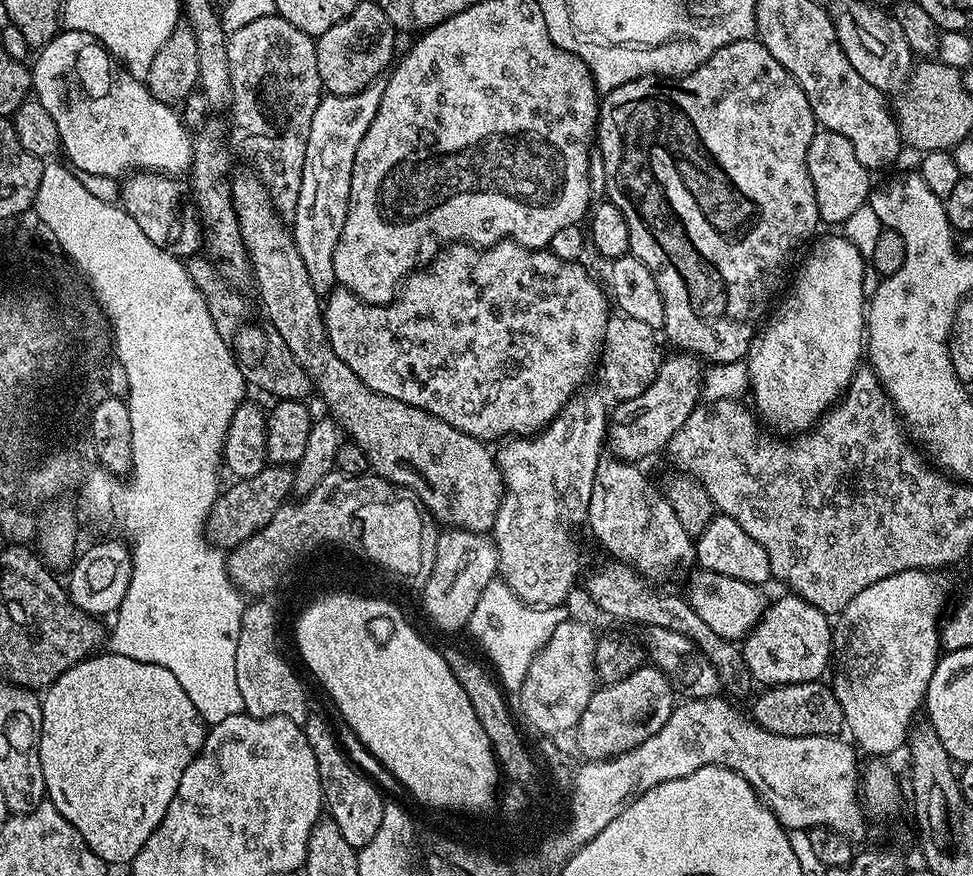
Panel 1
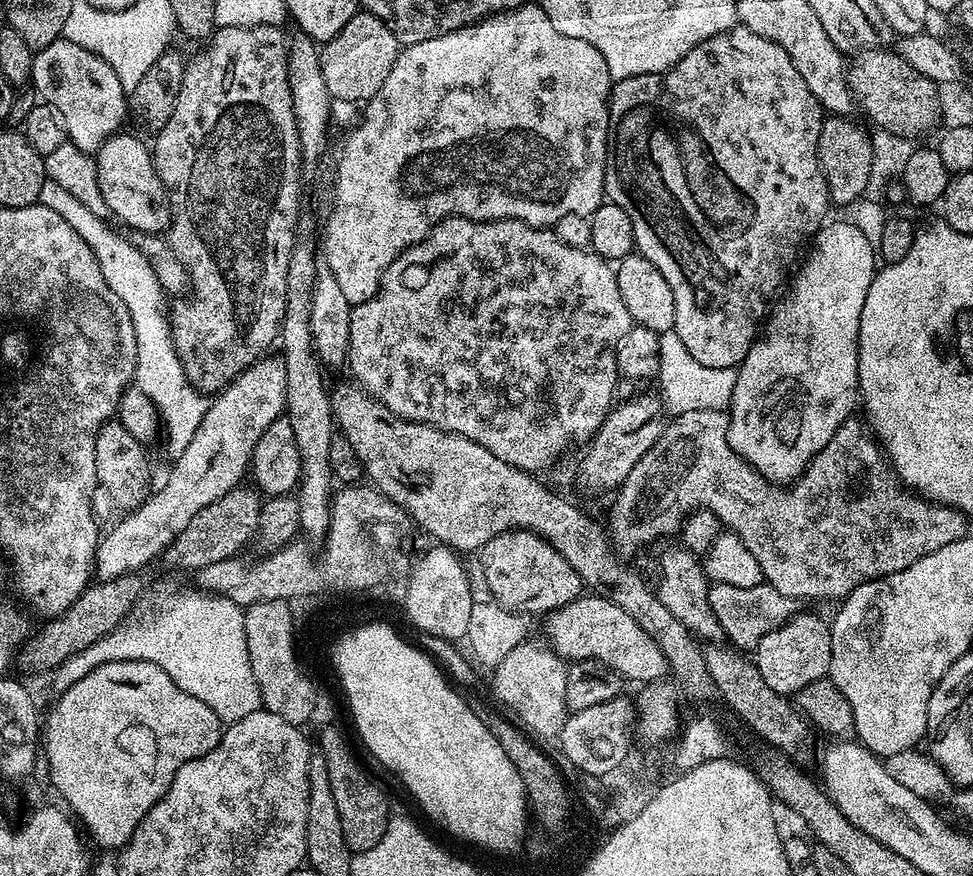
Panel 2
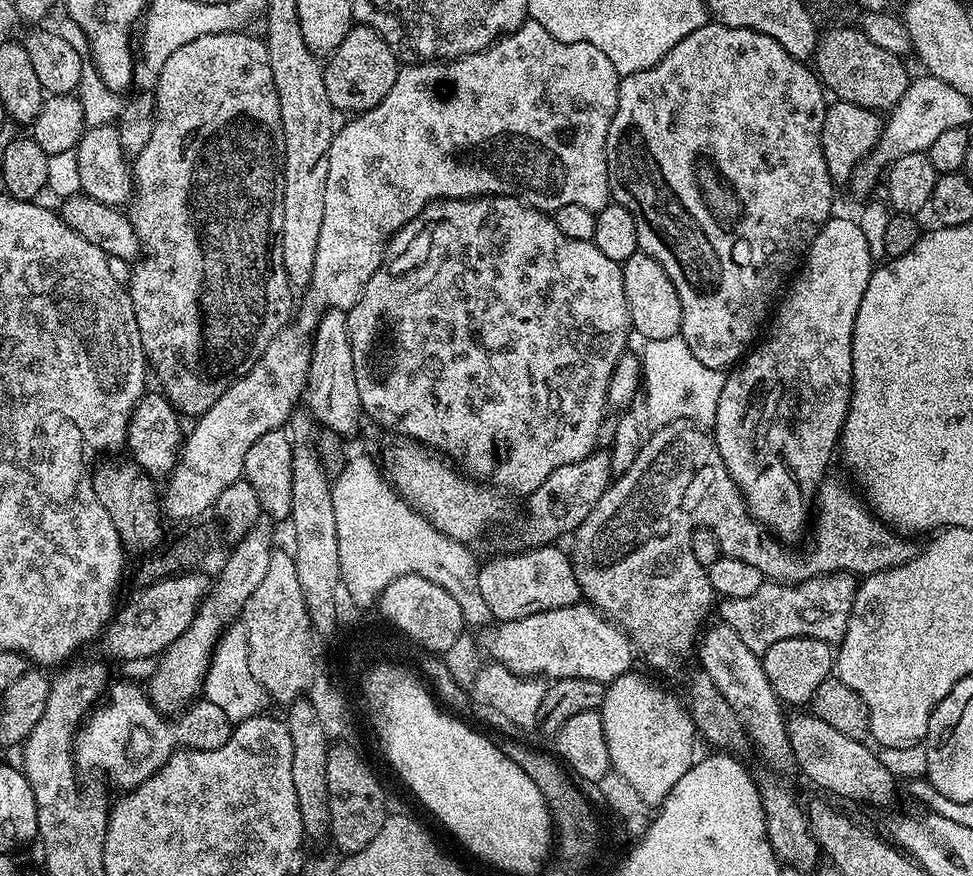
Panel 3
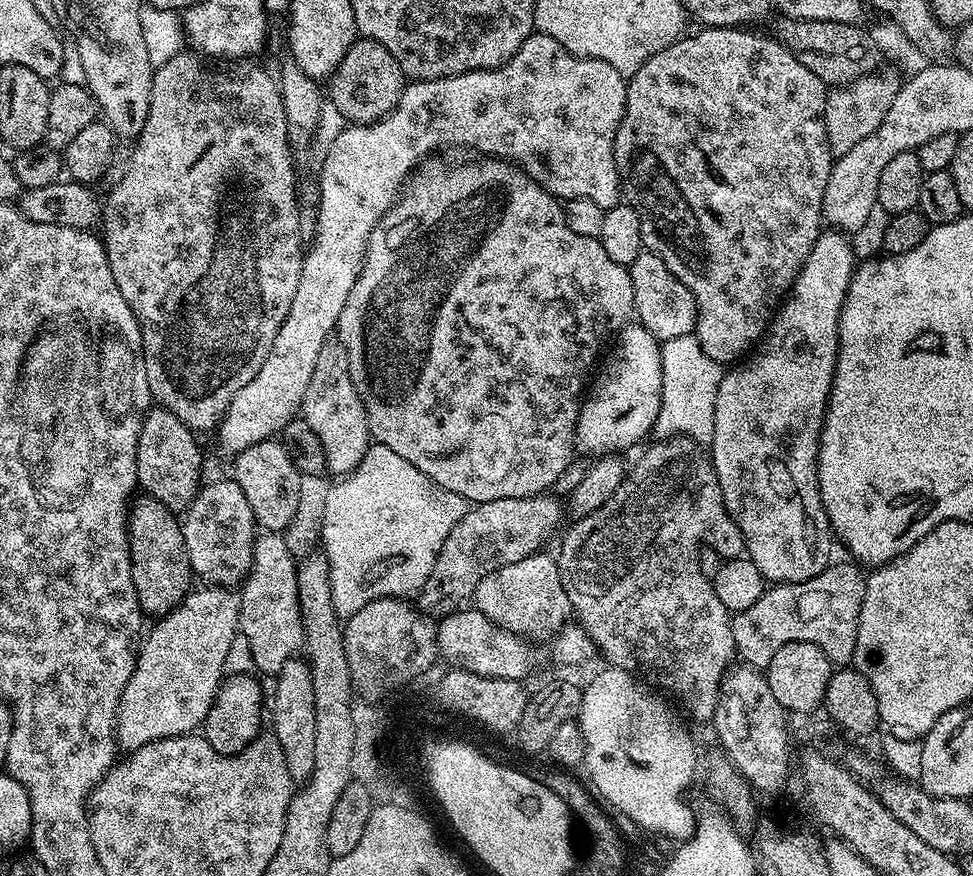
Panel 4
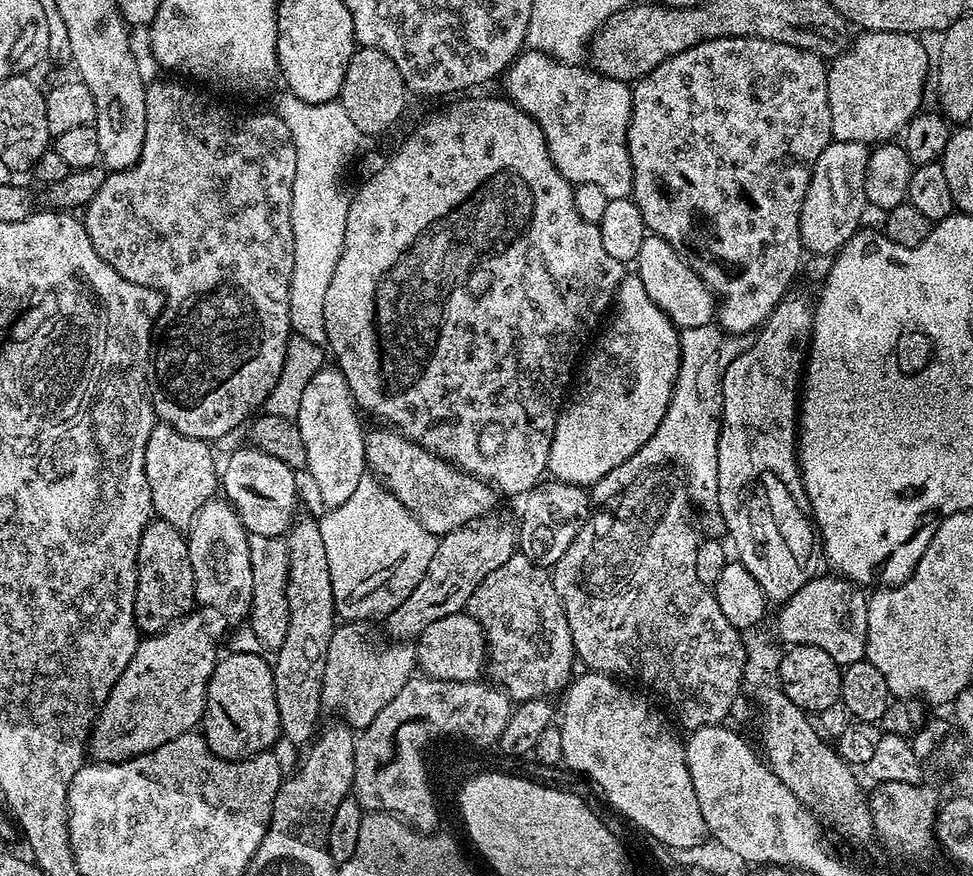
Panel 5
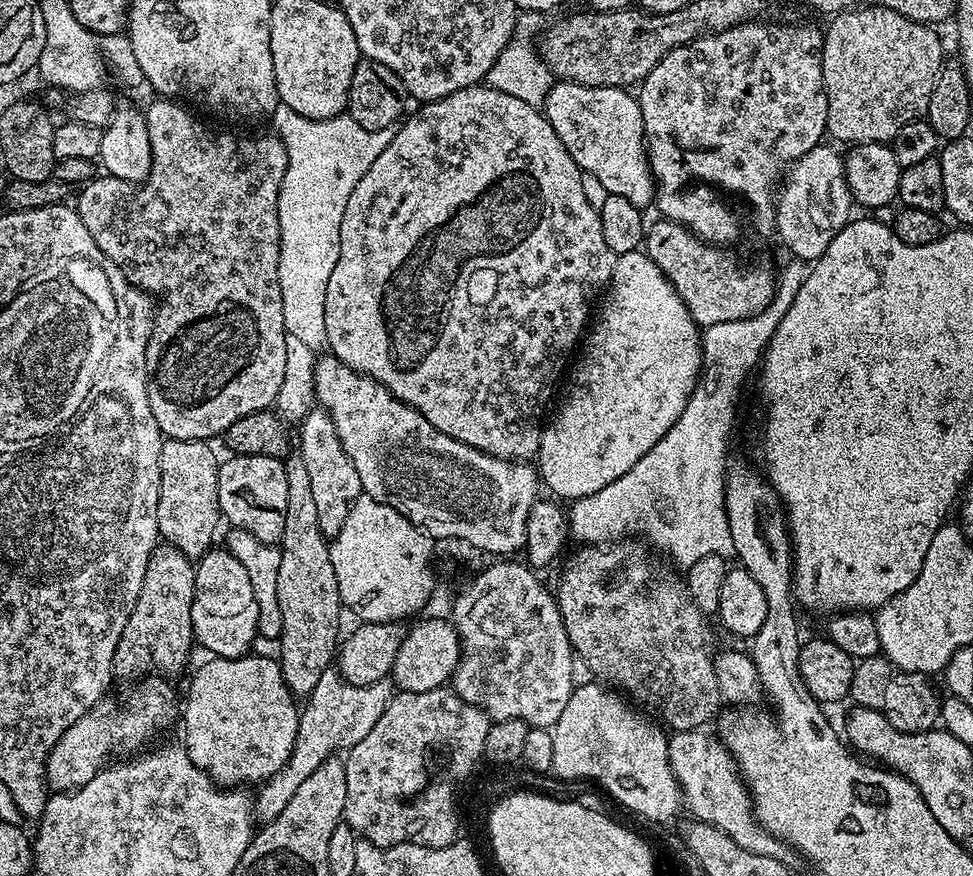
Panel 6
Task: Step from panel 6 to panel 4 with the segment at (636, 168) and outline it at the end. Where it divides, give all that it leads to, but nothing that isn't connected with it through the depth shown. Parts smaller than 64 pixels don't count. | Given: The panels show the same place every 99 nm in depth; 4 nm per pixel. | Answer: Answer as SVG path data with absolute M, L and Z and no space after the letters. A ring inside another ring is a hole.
M533 31L532 35L526 38L526 42L522 42L518 54L514 54L514 58L510 58L502 66L487 68L486 70L474 70L466 74L447 76L446 78L414 80L405 83L402 98L398 102L398 106L394 106L394 110L390 110L390 114L386 114L381 120L375 120L373 124L353 124L343 127L332 143L327 145L326 150L328 150L328 153L325 154L324 161L320 164L320 209L316 212L316 237L312 240L312 248L310 244L307 249L302 274L298 278L298 290L294 290L294 302L290 302L290 314L286 314L286 322L282 322L282 326L278 330L278 338L274 338L274 346L270 350L266 362L262 362L262 370L258 370L258 374L254 374L254 378L250 378L250 382L246 382L246 386L242 386L242 390L238 390L238 394L234 394L226 414L219 422L220 448L228 455L228 458L235 457L237 452L246 450L258 442L273 439L277 434L283 433L284 428L291 420L297 419L304 403L306 386L310 384L310 374L314 374L314 366L318 363L318 353L322 351L324 344L329 343L331 336L328 335L333 335L336 332L336 323L342 314L342 306L346 306L346 298L350 296L350 290L354 288L354 282L358 278L361 266L364 264L364 251L368 245L372 227L391 210L392 205L396 203L401 195L408 177L425 160L429 159L433 154L439 153L436 152L439 148L473 148L476 154L481 157L507 160L523 168L530 179L541 184L547 192L561 201L589 196L594 202L598 202L600 208L607 210L621 203L622 200L620 175L614 162L614 138L618 134L618 126L624 117L627 93L626 77L614 66L610 66L610 62L602 62L597 56L575 56L569 48L564 48L557 40L550 38L546 33Z

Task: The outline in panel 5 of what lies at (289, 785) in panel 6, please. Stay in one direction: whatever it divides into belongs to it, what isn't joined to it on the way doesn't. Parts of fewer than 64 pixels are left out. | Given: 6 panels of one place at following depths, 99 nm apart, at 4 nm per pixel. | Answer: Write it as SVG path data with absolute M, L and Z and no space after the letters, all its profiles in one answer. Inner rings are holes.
M344 622L337 627L330 638L330 650L326 650L326 674L322 678L323 707L337 712L343 723L356 730L368 728L418 668L418 652L411 643L392 642L389 648L380 648L368 628L364 622Z

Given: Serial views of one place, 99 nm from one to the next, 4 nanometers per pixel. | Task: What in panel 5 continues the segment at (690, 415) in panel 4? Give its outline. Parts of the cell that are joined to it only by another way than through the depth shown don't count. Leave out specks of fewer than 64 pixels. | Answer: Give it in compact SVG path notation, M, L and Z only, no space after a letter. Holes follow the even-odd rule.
M715 323L706 326L694 326L685 328L680 332L680 365L676 375L676 385L670 398L670 406L666 414L662 414L662 422L658 422L658 430L626 462L622 462L619 470L606 474L606 478L598 478L598 482L591 485L590 495L593 501L608 500L619 497L620 493L635 484L645 471L644 464L656 464L652 466L668 466L664 464L677 464L678 467L684 468L683 479L686 481L689 497L693 505L698 506L704 511L704 528L703 531L709 537L720 538L725 535L724 519L718 506L718 438L720 437L720 419L722 418L722 378L726 374L726 366L734 362L734 358L739 352L743 352L746 344L739 335L729 334L723 328Z

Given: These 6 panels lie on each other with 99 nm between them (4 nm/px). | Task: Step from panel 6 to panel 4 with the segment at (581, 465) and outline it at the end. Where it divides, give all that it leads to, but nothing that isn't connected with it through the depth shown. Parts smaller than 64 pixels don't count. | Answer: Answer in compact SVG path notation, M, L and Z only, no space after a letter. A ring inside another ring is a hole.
M629 322L620 329L611 348L599 365L600 373L599 368L595 373L596 381L595 376L591 381L576 423L575 447L579 451L581 448L589 458L620 454L624 452L623 448L638 443L644 435L652 432L660 409L662 360L656 337L640 323Z

